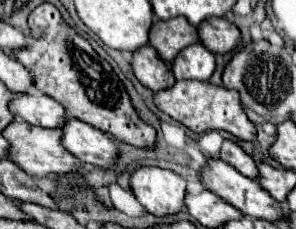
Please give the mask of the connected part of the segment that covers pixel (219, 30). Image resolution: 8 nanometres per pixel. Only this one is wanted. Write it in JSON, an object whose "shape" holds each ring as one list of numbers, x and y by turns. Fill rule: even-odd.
{"shape":[[225,17,221,21,205,21,205,25,199,27,201,31,201,43,211,53,229,53,241,43,241,31,231,25]]}

